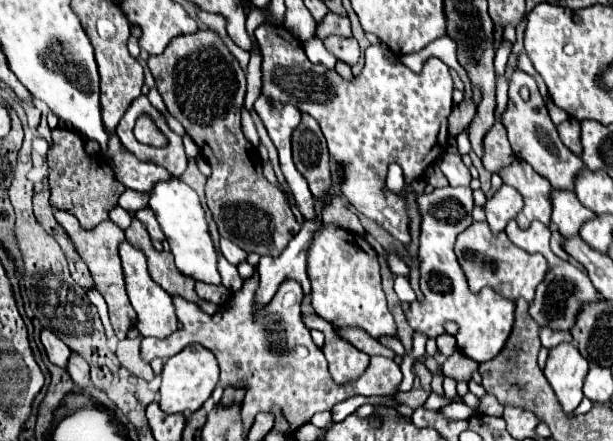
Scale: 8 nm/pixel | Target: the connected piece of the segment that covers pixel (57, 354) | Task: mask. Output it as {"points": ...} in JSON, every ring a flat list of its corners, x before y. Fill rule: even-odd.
{"points":[[41,330,41,342,43,342,43,346,45,346,47,358,49,358,55,366,65,368,65,362,69,360,69,354,71,354,71,350,67,348,67,344,61,342,51,330]]}

